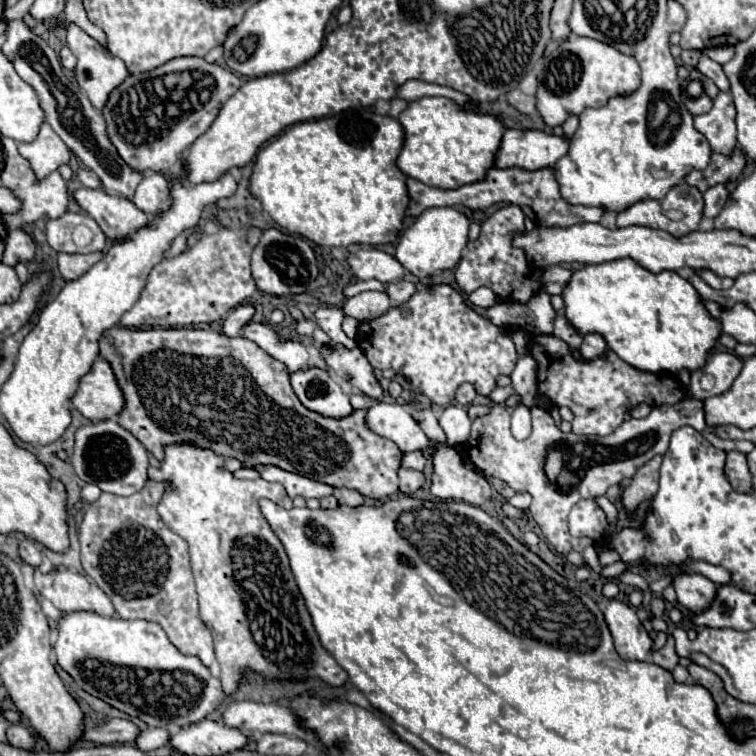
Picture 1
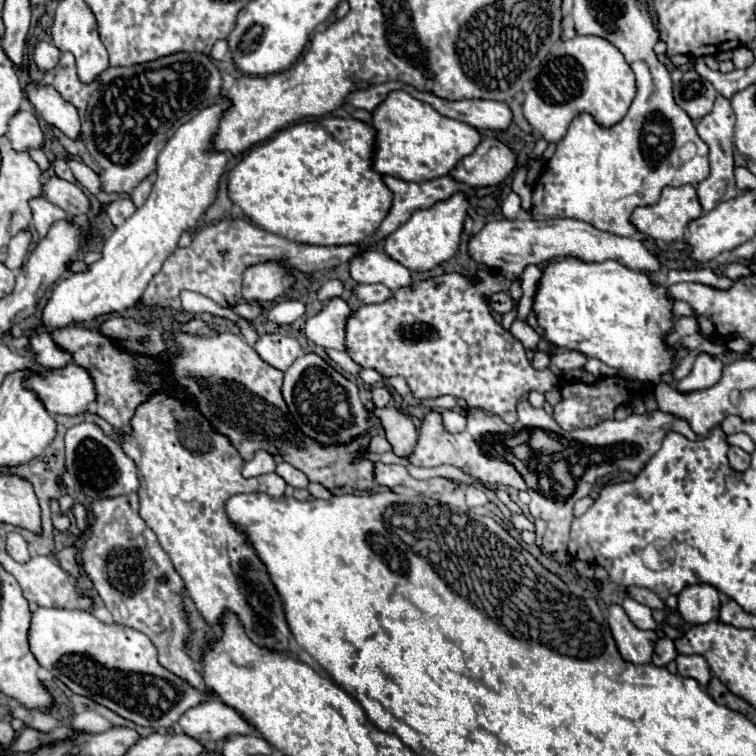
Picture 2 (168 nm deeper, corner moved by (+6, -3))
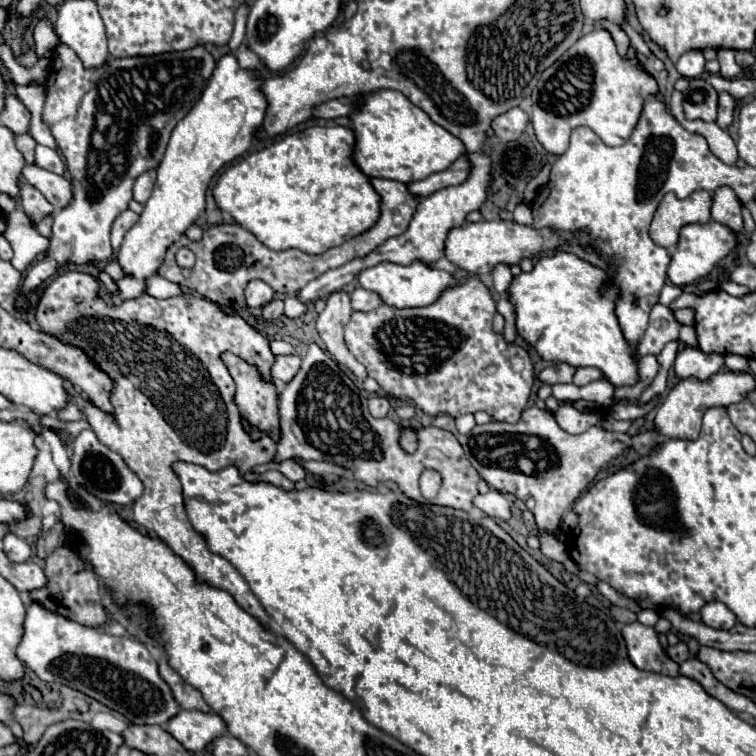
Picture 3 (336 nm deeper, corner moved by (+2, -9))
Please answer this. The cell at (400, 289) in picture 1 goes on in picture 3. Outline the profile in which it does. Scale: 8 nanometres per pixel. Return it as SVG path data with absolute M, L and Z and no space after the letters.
M356 288L352 294L352 308L354 310L362 310L362 312L368 312L368 310L374 310L382 304L380 296L376 292L370 292L370 290L364 290L364 288Z

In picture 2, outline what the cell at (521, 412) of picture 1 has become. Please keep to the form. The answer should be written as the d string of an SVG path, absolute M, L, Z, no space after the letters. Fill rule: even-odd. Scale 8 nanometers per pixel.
M476 270L474 280L464 274L450 272L416 282L412 288L400 288L380 304L360 306L352 310L346 322L346 352L362 368L372 368L384 378L402 376L410 386L410 392L418 400L452 394L456 398L464 398L470 408L498 414L506 424L514 424L516 404L524 394L531 391L545 394L546 390L558 390L564 384L564 378L556 376L550 370L534 370L528 356L524 354L522 342L492 318L488 300L492 294L504 290L510 290L510 282L502 274L490 270ZM412 324L424 324L424 332L418 336L412 334L410 338L408 328Z

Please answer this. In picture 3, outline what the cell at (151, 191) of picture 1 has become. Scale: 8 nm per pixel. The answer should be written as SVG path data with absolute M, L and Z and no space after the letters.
M156 170L144 172L144 174L136 180L136 184L134 184L134 200L140 202L140 204L144 204L144 202L150 198L150 194L152 194L154 182L156 182Z

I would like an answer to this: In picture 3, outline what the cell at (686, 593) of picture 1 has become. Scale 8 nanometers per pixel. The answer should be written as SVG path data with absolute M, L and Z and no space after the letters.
M708 602L702 606L700 610L700 620L706 626L712 628L732 628L736 622L736 616L732 614L732 610L728 610L728 606L724 606L722 602Z

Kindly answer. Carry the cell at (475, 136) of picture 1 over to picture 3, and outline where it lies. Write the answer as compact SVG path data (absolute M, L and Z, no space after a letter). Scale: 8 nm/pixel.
M378 90L378 92L362 96L362 108L356 114L352 114L350 120L352 120L354 132L356 132L354 162L370 178L388 178L388 180L412 184L412 182L428 178L430 174L446 170L452 162L456 162L456 158L466 154L466 146L458 136L450 134L440 124L432 122L430 116L422 108L412 104L404 94L400 94L396 90Z

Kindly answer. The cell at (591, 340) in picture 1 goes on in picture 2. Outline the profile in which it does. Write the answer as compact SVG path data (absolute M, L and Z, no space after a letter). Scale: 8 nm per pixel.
M562 350L550 358L550 370L556 376L564 376L566 372L570 372L574 368L582 368L586 364L586 360L588 358L576 350Z

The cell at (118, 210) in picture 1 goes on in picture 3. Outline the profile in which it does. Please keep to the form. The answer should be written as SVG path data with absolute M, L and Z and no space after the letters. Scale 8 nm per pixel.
M28 164L24 168L24 180L28 184L32 184L34 188L38 188L44 198L56 208L56 210L62 210L66 208L74 194L72 194L72 184L64 178L64 176L58 176L54 172L48 172L44 168L38 168L34 164Z

